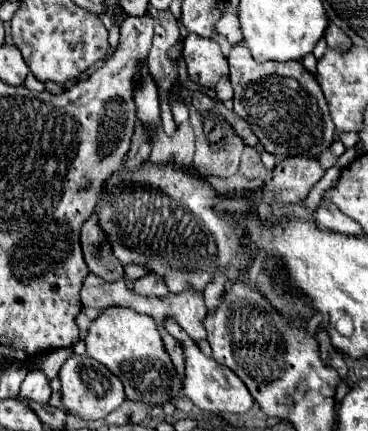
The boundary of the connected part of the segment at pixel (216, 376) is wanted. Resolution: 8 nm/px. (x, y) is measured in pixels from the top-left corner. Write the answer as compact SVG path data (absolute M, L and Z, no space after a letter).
M166 322L164 328L178 338L184 344L184 356L186 356L186 376L184 376L184 394L204 412L212 412L212 414L220 414L220 412L234 412L234 414L244 414L252 408L254 398L252 394L248 394L248 388L244 386L244 382L232 372L228 370L228 366L222 366L218 362L214 362L214 358L208 358L200 352L200 348L196 346L196 342L192 342L192 338L188 338L188 334L184 334L184 330L180 330L180 326L176 326L174 322Z

